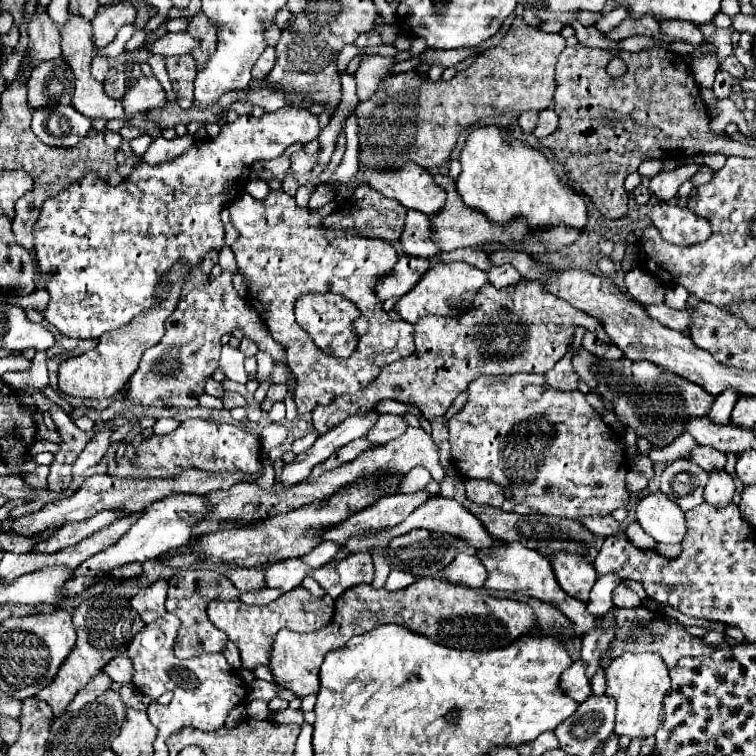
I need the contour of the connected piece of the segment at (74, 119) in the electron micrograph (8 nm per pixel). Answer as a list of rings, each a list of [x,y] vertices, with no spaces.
[[[54,104],[32,110],[32,132],[48,146],[76,146],[88,130],[90,118],[78,114],[72,106]]]

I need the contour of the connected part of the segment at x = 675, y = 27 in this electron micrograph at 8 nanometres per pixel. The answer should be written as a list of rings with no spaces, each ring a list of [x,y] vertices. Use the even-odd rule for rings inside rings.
[[[660,22],[660,32],[666,36],[672,36],[676,40],[686,40],[694,46],[704,42],[704,36],[698,30],[698,26],[694,26],[690,22]]]

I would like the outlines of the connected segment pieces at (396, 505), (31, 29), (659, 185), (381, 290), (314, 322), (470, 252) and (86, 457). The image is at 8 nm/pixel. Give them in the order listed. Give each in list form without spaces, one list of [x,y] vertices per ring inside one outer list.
[[[420,488],[410,494],[392,494],[384,496],[366,510],[350,516],[346,522],[340,522],[338,526],[332,526],[326,534],[324,540],[332,540],[336,544],[344,544],[346,538],[352,534],[372,534],[384,528],[392,528],[400,524],[414,508],[418,508],[422,502],[426,502],[432,494],[426,488]]]
[[[36,4],[34,18],[28,26],[28,50],[34,56],[32,64],[42,60],[54,60],[60,56],[60,34],[48,10]]]
[[[684,164],[684,166],[678,166],[676,170],[662,170],[658,172],[656,176],[650,178],[650,192],[662,200],[662,202],[668,202],[676,196],[680,184],[684,180],[690,180],[692,174],[698,170],[700,166],[698,164]]]
[[[402,254],[394,266],[394,270],[390,270],[390,274],[386,274],[386,278],[378,280],[378,286],[374,286],[374,292],[378,294],[378,300],[384,302],[388,298],[400,298],[404,296],[410,286],[414,286],[420,276],[430,268],[430,260],[424,258],[410,258],[406,254]]]
[[[330,292],[310,294],[310,296],[298,298],[296,316],[298,316],[298,324],[304,324],[304,330],[324,352],[330,352],[338,358],[346,358],[354,352],[358,344],[358,336],[352,330],[352,320],[360,316],[358,306],[354,306],[354,302],[346,302],[346,298],[342,298],[340,294],[330,294]]]
[[[472,248],[456,249],[450,252],[439,252],[433,257],[433,260],[435,262],[452,262],[461,260],[468,262],[470,265],[476,266],[484,272],[487,272],[492,267],[486,252],[474,250]]]
[[[104,428],[100,432],[96,432],[94,440],[76,458],[76,462],[72,464],[72,476],[80,478],[88,468],[96,466],[108,452],[108,448],[110,448],[110,428]]]

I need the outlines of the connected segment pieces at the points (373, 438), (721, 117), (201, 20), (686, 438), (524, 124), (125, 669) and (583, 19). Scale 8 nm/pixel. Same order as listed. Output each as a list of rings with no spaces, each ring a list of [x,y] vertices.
[[[382,414],[382,418],[374,424],[374,428],[366,434],[366,438],[372,444],[386,444],[394,438],[398,438],[402,434],[402,430],[406,430],[406,424],[402,422],[400,416],[394,414]]]
[[[716,98],[716,116],[714,116],[712,122],[710,122],[712,132],[716,132],[716,134],[724,132],[724,126],[730,124],[730,122],[738,124],[738,128],[740,128],[740,132],[742,132],[744,136],[752,136],[748,124],[746,124],[742,112],[736,108],[736,104],[734,104],[730,98],[724,98],[724,100],[722,100],[722,98]]]
[[[196,14],[192,18],[188,18],[188,28],[184,30],[190,36],[198,38],[200,48],[194,50],[194,58],[198,62],[198,70],[202,70],[202,66],[206,66],[206,58],[210,58],[210,54],[214,54],[214,46],[218,44],[218,26],[214,26],[204,14]]]
[[[684,433],[682,434],[682,438],[676,438],[670,446],[666,446],[666,448],[652,448],[650,450],[650,460],[652,462],[674,462],[674,460],[680,460],[680,458],[686,458],[688,456],[688,452],[694,448],[694,446],[698,446],[697,442],[694,442],[694,438],[688,434]]]
[[[528,110],[528,112],[524,112],[524,114],[518,118],[520,128],[522,128],[522,130],[534,130],[536,124],[538,124],[538,116],[540,116],[538,110]]]
[[[120,654],[118,658],[112,658],[106,668],[102,668],[104,674],[108,674],[118,684],[130,684],[132,680],[132,662],[126,654]]]
[[[580,10],[580,12],[576,12],[576,16],[578,16],[578,22],[580,22],[580,24],[584,24],[584,26],[594,26],[594,24],[604,16],[604,12],[594,12],[594,14],[590,14],[590,12],[586,12],[586,10]]]

